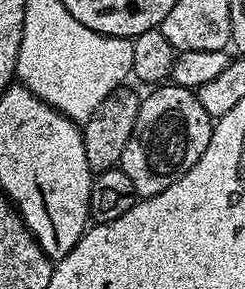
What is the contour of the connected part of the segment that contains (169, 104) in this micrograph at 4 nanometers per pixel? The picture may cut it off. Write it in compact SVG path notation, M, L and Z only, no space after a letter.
M163 83L151 88L150 93L141 98L142 106L136 115L136 127L132 127L132 135L128 139L128 147L124 147L124 155L120 168L126 172L128 179L132 179L132 187L136 187L139 198L155 197L163 193L176 179L180 179L204 155L204 147L208 147L208 139L212 128L212 119L204 107L200 107L197 92L185 89L173 83Z

